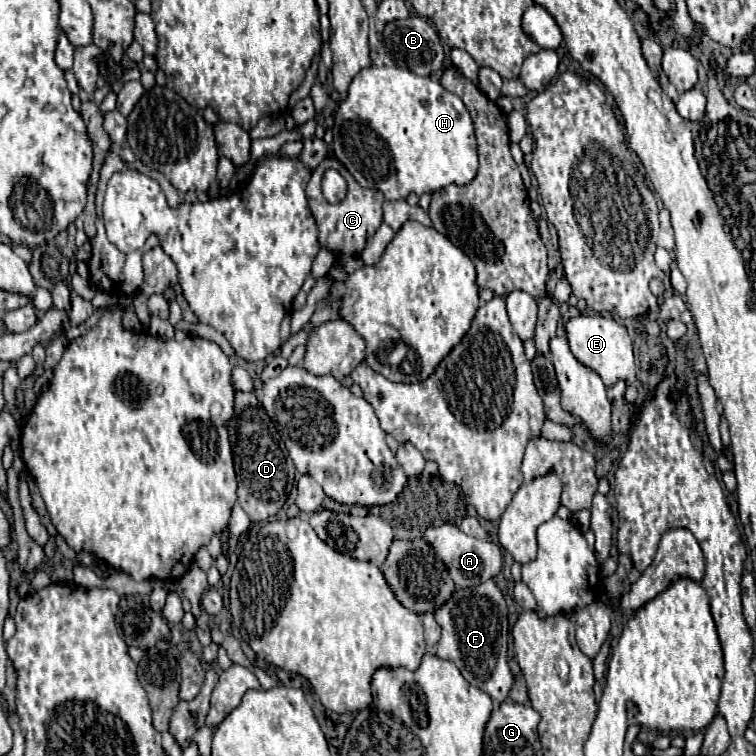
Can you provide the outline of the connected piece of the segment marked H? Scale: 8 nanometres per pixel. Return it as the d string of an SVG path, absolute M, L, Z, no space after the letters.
M369 66L369 68L363 68L351 82L349 90L347 90L347 98L339 104L337 108L337 114L335 114L335 124L333 124L333 148L335 148L335 156L337 160L355 176L355 180L361 184L361 186L369 186L369 188L379 188L387 200L399 200L399 198L407 198L409 192L415 192L417 196L421 196L423 192L435 192L435 190L441 190L449 184L469 184L475 174L477 174L477 140L475 140L475 134L473 134L473 122L471 122L471 116L465 108L465 104L461 102L459 96L443 90L443 86L433 80L433 78L423 78L423 76L417 76L417 74L411 74L409 70L401 68L401 66Z

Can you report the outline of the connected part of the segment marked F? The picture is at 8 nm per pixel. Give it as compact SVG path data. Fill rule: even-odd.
M489 580L473 588L457 588L451 598L435 610L435 620L443 630L435 654L451 660L471 686L477 686L493 700L503 702L513 686L513 674L507 666L507 604L495 582Z

